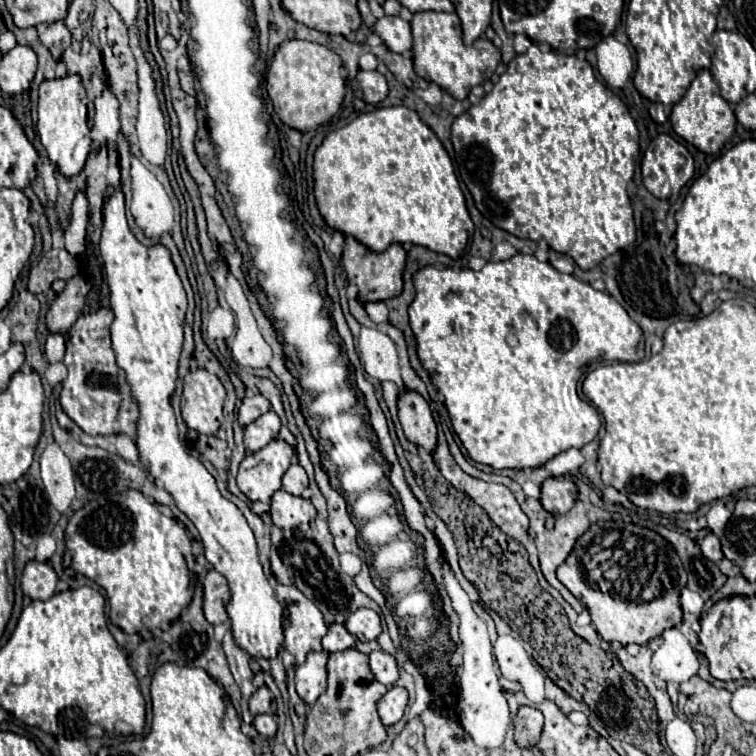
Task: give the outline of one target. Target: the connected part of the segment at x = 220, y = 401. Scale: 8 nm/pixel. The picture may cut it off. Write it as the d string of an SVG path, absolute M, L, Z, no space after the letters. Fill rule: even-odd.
M190 370L184 378L180 408L186 426L198 434L212 436L222 424L226 390L222 382L206 370Z

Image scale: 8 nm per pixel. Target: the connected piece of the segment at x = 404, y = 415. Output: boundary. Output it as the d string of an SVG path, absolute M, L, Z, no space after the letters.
M404 390L398 400L398 416L406 438L412 444L422 446L428 454L432 454L436 450L438 430L426 400L416 392Z

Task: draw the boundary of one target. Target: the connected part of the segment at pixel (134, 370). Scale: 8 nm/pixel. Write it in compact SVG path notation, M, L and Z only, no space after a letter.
M118 192L108 200L104 206L104 228L102 228L102 240L100 240L100 252L104 258L106 268L106 280L110 286L110 308L114 312L114 322L110 326L112 334L112 350L116 356L118 368L126 372L126 382L130 384L130 394L136 400L140 408L140 416L136 422L136 446L140 460L146 464L146 470L156 480L160 488L164 488L174 500L176 506L194 522L194 526L200 532L202 544L206 548L206 560L228 578L232 600L228 604L228 616L232 620L232 632L240 648L244 648L250 656L276 656L282 650L284 634L282 634L282 604L276 600L276 594L266 580L262 566L258 562L258 550L254 542L254 534L250 526L246 524L246 518L242 512L226 498L222 498L212 474L204 468L204 464L189 454L189 449L184 440L178 434L176 416L172 408L172 394L176 390L178 380L178 358L184 341L184 314L186 314L186 292L182 288L182 282L176 274L176 268L172 264L172 258L168 256L168 250L162 244L156 244L152 248L140 244L134 234L130 232L126 210L124 210L124 194Z

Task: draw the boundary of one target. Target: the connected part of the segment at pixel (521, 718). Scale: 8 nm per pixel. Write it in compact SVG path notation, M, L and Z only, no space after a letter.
M520 706L518 714L514 716L514 740L520 748L536 746L540 732L542 732L544 716L538 708Z

